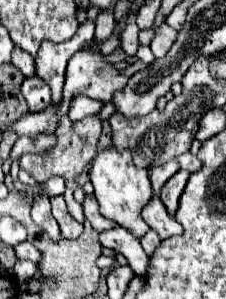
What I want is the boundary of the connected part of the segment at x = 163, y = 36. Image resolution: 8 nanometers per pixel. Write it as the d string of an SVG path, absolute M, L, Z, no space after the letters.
M163 23L163 25L157 29L157 33L155 33L153 41L151 41L153 55L155 55L157 59L159 59L159 57L165 57L167 51L171 49L171 43L175 41L175 37L177 37L177 33L171 31L171 27L169 27L167 23Z

